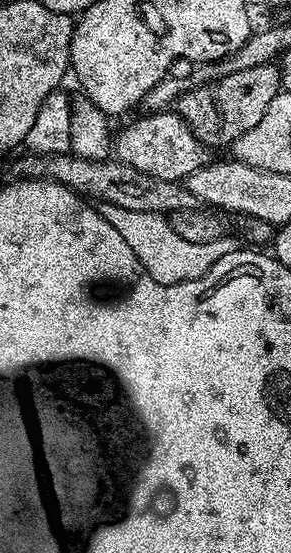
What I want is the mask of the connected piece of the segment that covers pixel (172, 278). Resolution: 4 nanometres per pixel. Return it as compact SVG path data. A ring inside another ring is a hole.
M102 204L99 209L103 219L123 235L127 247L135 251L135 259L143 263L143 267L160 285L178 285L184 281L194 281L202 277L213 262L223 253L231 253L235 248L235 242L229 235L220 237L218 241L211 243L191 243L177 235L169 226L166 214L152 213L151 211L127 211L127 207Z

